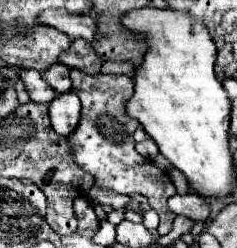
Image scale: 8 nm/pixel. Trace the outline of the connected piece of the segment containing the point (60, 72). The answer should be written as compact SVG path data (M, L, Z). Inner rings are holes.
M57 63L57 65L53 65L53 69L47 69L45 73L43 73L43 77L47 79L47 83L57 91L57 93L67 93L67 91L71 91L71 87L73 87L73 83L71 83L71 77L69 77L69 67L67 65L63 65L63 63Z

